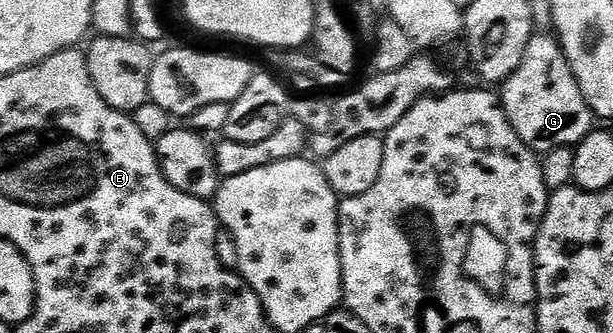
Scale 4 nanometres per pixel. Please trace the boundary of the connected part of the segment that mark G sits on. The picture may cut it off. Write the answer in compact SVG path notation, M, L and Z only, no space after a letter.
M548 32L533 33L518 68L502 84L502 105L514 132L537 152L563 146L575 148L594 129L594 115L582 96L568 57Z

